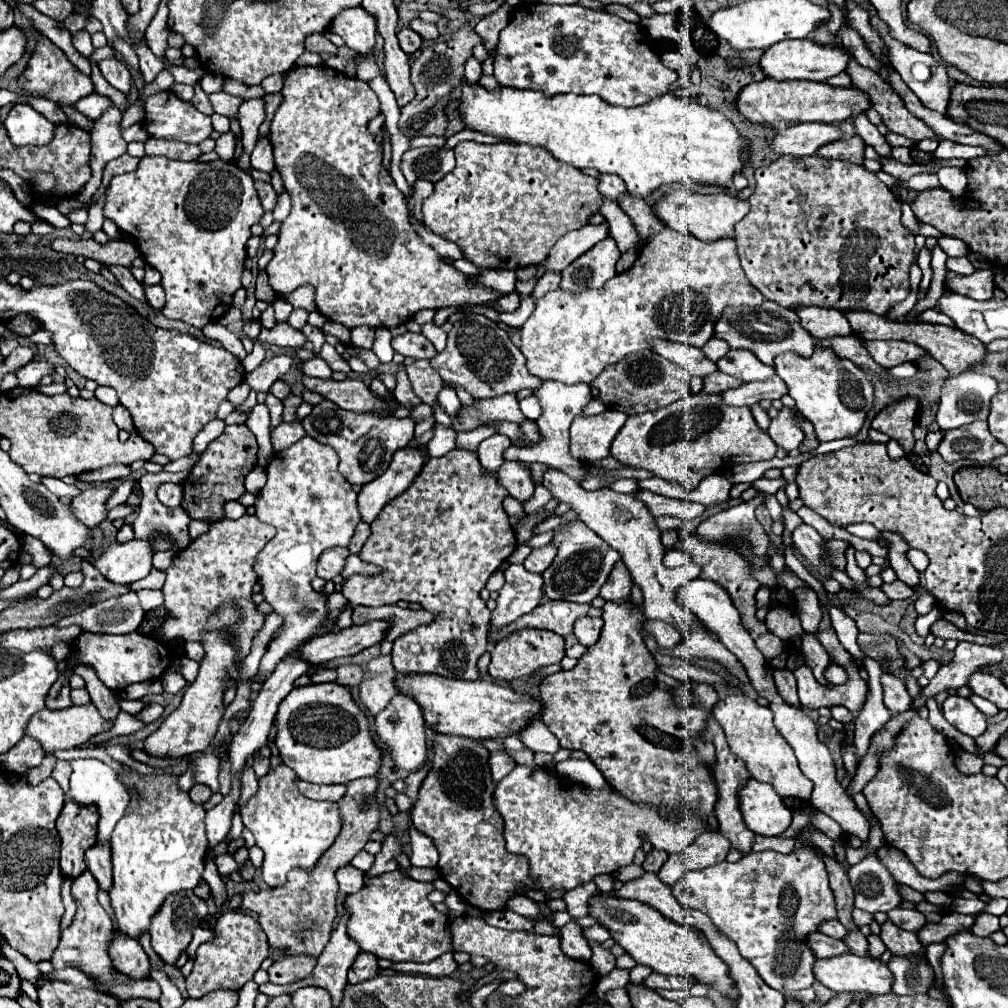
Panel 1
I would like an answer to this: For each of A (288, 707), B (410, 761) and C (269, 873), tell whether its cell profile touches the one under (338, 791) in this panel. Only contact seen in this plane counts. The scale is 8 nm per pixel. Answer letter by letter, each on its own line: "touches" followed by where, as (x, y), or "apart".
A: touches (321, 783)
B: apart
C: touches (312, 798)

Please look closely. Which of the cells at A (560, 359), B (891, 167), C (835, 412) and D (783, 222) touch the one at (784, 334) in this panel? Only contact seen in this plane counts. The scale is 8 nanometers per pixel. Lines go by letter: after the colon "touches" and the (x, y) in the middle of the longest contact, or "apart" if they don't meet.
A: touches (734, 306)
B: apart
C: touches (795, 353)
D: touches (779, 305)

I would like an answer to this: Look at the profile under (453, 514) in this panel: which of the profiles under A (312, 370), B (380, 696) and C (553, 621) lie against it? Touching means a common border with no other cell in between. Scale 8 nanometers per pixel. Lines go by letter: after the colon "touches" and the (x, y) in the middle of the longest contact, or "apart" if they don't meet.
A: apart
B: touches (393, 664)
C: touches (487, 636)

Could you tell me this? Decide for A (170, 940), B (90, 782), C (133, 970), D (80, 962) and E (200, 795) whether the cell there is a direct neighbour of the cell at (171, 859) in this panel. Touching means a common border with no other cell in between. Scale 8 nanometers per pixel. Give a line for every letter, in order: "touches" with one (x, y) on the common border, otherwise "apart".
A: touches (163, 902)
B: touches (126, 807)
C: touches (125, 935)
D: touches (113, 923)
E: touches (192, 800)

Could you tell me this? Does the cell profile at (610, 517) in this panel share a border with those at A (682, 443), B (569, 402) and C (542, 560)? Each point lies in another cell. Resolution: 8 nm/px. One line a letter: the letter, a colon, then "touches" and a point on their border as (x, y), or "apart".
A: apart
B: touches (564, 473)
C: apart

